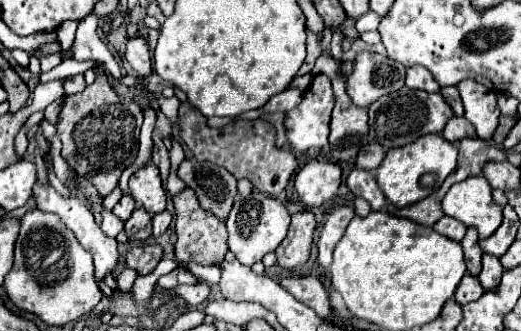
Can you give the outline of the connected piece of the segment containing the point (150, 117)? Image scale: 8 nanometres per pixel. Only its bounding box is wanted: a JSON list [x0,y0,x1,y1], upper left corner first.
[118,110,157,194]

